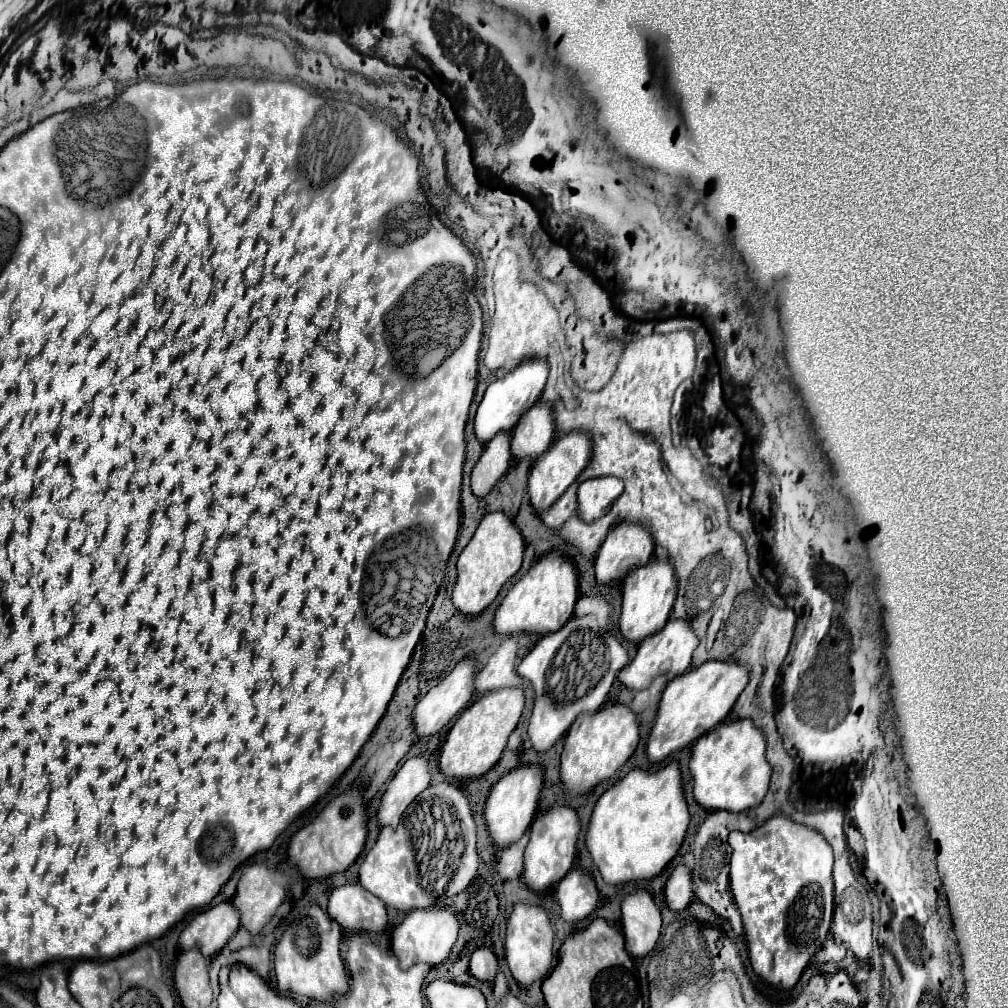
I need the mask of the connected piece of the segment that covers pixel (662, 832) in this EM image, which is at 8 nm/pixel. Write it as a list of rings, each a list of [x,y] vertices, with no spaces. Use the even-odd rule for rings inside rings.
[[[675,761],[649,773],[629,771],[621,781],[609,787],[595,803],[585,845],[601,877],[609,885],[653,879],[677,855],[689,825],[689,811],[681,789],[681,773]]]

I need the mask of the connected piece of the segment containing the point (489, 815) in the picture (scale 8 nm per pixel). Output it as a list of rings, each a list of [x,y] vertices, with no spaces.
[[[527,765],[527,767],[513,769],[493,785],[493,789],[485,801],[483,815],[485,815],[487,831],[489,831],[495,847],[501,849],[501,847],[515,843],[529,829],[533,815],[535,815],[541,785],[543,785],[543,773],[541,773],[539,765]]]

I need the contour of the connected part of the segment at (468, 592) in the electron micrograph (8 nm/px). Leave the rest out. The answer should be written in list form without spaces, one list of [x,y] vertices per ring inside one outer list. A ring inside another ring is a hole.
[[[501,511],[485,515],[479,531],[475,531],[471,543],[463,549],[457,561],[457,583],[453,589],[453,605],[463,615],[479,615],[487,609],[503,589],[503,585],[521,569],[525,541],[513,521]]]

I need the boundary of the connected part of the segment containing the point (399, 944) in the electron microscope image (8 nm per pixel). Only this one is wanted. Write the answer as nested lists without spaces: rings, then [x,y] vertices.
[[[431,907],[431,909],[415,909],[407,913],[401,925],[397,925],[391,933],[391,951],[399,961],[401,969],[407,969],[415,963],[427,963],[429,967],[441,965],[449,953],[451,947],[457,941],[457,931],[459,923],[455,917],[453,909],[441,909],[441,907]]]

